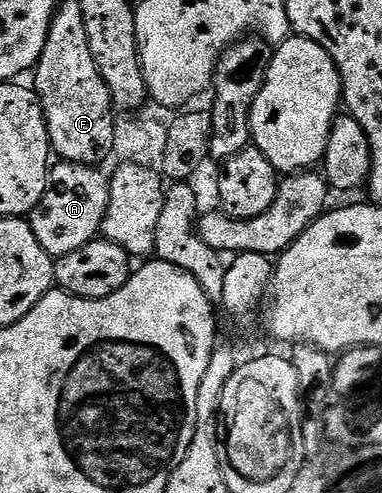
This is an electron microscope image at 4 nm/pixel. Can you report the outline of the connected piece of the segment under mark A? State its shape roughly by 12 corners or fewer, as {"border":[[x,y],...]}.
{"border":[[59,161],[28,215],[57,260],[95,241],[110,179]]}

